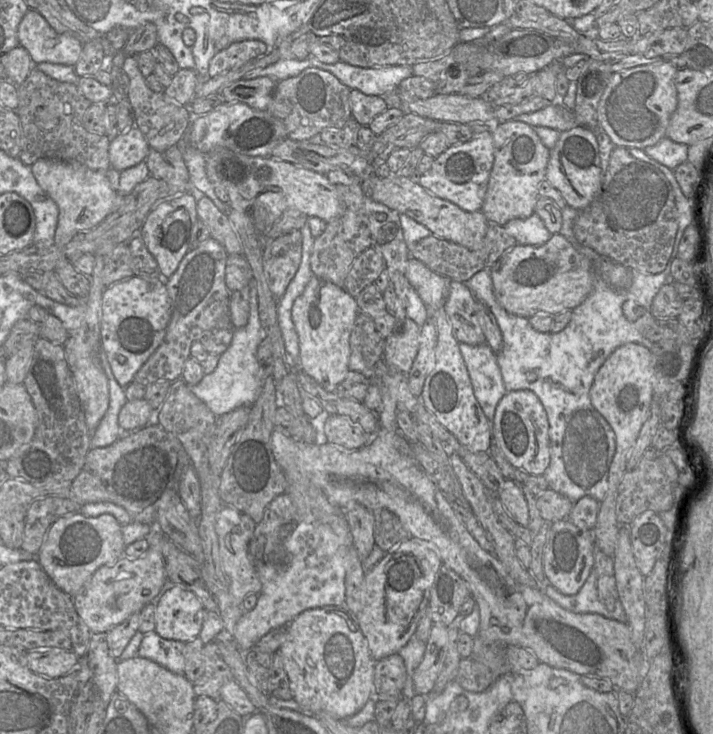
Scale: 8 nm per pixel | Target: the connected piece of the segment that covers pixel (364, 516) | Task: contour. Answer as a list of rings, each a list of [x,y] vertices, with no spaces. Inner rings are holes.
[[[349,505],[345,511],[352,535],[352,544],[362,562],[375,545],[374,514],[362,505]]]

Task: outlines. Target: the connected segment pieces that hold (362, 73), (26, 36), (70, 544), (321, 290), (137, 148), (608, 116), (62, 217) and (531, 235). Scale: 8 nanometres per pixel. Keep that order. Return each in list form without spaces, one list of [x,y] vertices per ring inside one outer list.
[[[309,54],[310,67],[316,67],[333,74],[350,89],[366,95],[381,96],[395,92],[399,84],[413,75],[412,66],[358,67],[339,60],[326,64]]]
[[[33,9],[26,12],[18,26],[18,41],[35,64],[49,62],[67,66],[76,64],[83,43],[72,34],[57,33]]]
[[[77,512],[55,521],[47,530],[37,560],[54,584],[75,597],[102,566],[114,565],[124,554],[121,524],[110,514],[96,518]]]
[[[315,275],[294,301],[292,320],[299,339],[299,368],[328,392],[335,392],[350,371],[350,336],[358,313],[356,299],[344,288]]]
[[[135,125],[119,133],[109,143],[108,157],[110,166],[121,172],[145,161],[150,147]]]
[[[668,62],[647,64],[621,70],[610,75],[598,102],[598,127],[616,147],[644,150],[666,136],[667,126],[677,108],[675,76],[677,68]]]
[[[49,158],[33,163],[31,172],[39,186],[58,206],[54,245],[63,245],[76,233],[95,227],[123,203],[124,196],[111,187],[105,172]]]
[[[535,212],[526,219],[510,220],[503,228],[521,245],[541,246],[552,236]]]

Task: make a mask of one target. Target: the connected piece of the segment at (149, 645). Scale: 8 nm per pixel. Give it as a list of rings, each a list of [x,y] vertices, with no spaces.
[[[155,631],[144,634],[138,650],[138,656],[149,659],[170,672],[183,675],[183,648],[185,643],[168,640],[159,636]]]

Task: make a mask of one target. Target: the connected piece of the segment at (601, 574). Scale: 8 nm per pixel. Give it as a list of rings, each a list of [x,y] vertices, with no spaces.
[[[595,549],[592,571],[575,595],[565,595],[551,584],[543,593],[559,606],[576,613],[597,613],[608,619],[627,623],[627,616],[619,599],[614,574],[614,559]]]

